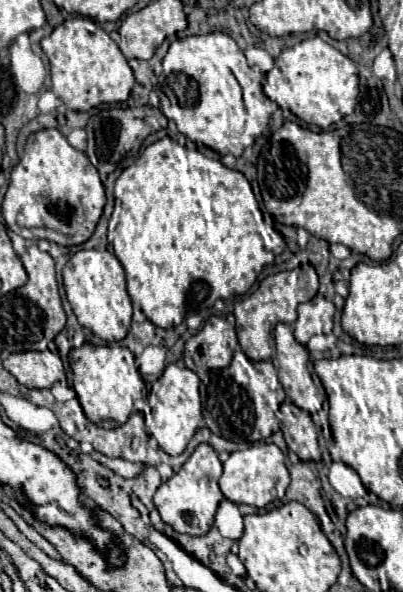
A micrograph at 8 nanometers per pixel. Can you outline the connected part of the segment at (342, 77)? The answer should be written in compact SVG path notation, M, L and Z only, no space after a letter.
M319 36L307 38L299 44L295 44L293 48L285 48L279 54L279 58L275 60L275 68L266 74L263 91L269 99L278 104L285 120L295 122L314 132L328 131L343 116L353 114L353 108L357 104L357 94L359 94L357 66L345 54L341 54L339 50L329 46Z

